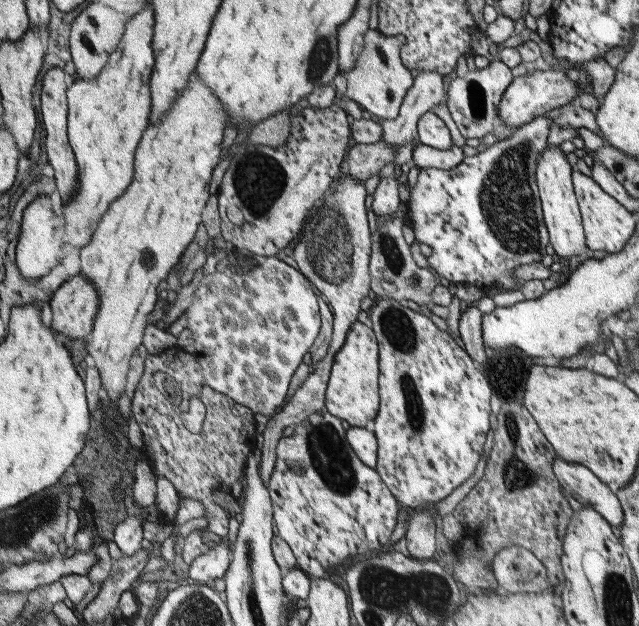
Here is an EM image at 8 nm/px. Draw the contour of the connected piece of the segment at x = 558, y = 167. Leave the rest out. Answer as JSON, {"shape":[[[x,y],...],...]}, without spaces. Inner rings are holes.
{"shape":[[[547,146],[539,156],[537,187],[542,204],[545,207],[545,219],[550,231],[550,242],[556,255],[562,258],[570,258],[570,256],[576,256],[576,254],[584,254],[588,247],[580,207],[575,190],[572,190],[572,168],[566,162],[566,156],[562,154],[560,148]]]}

